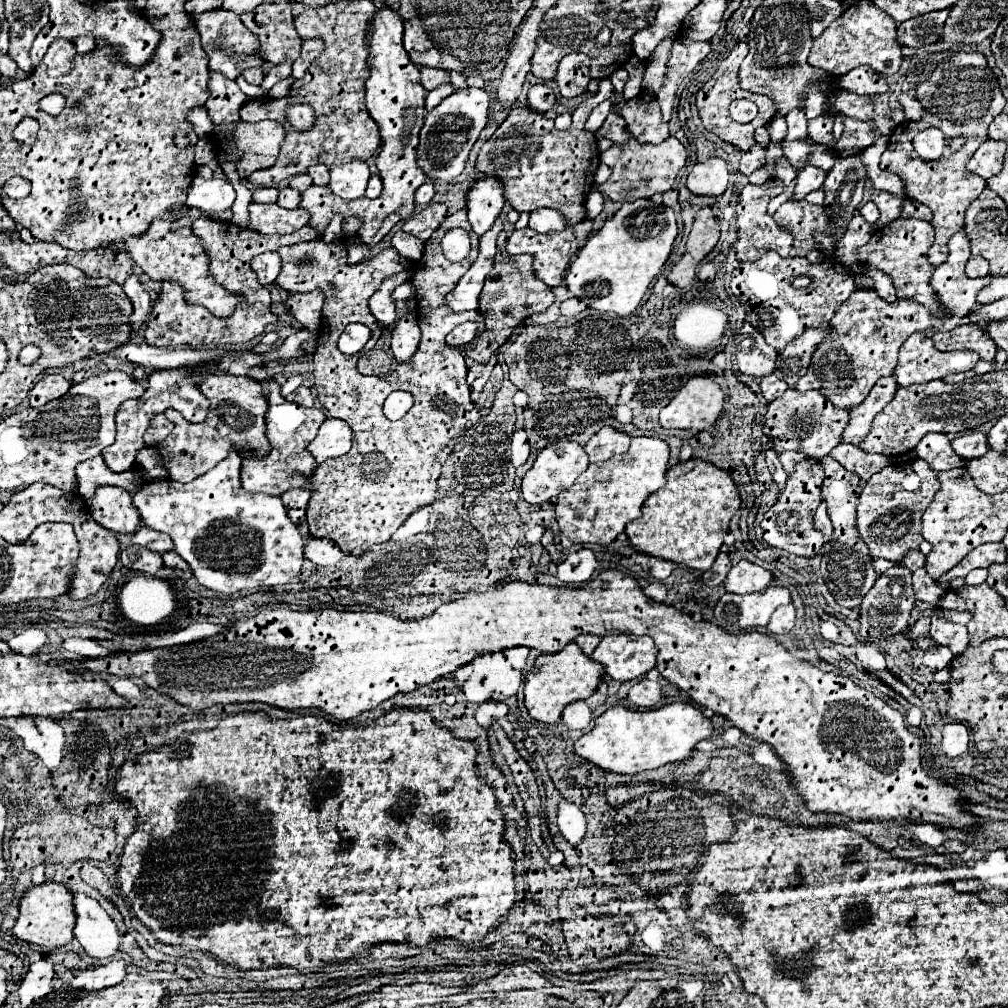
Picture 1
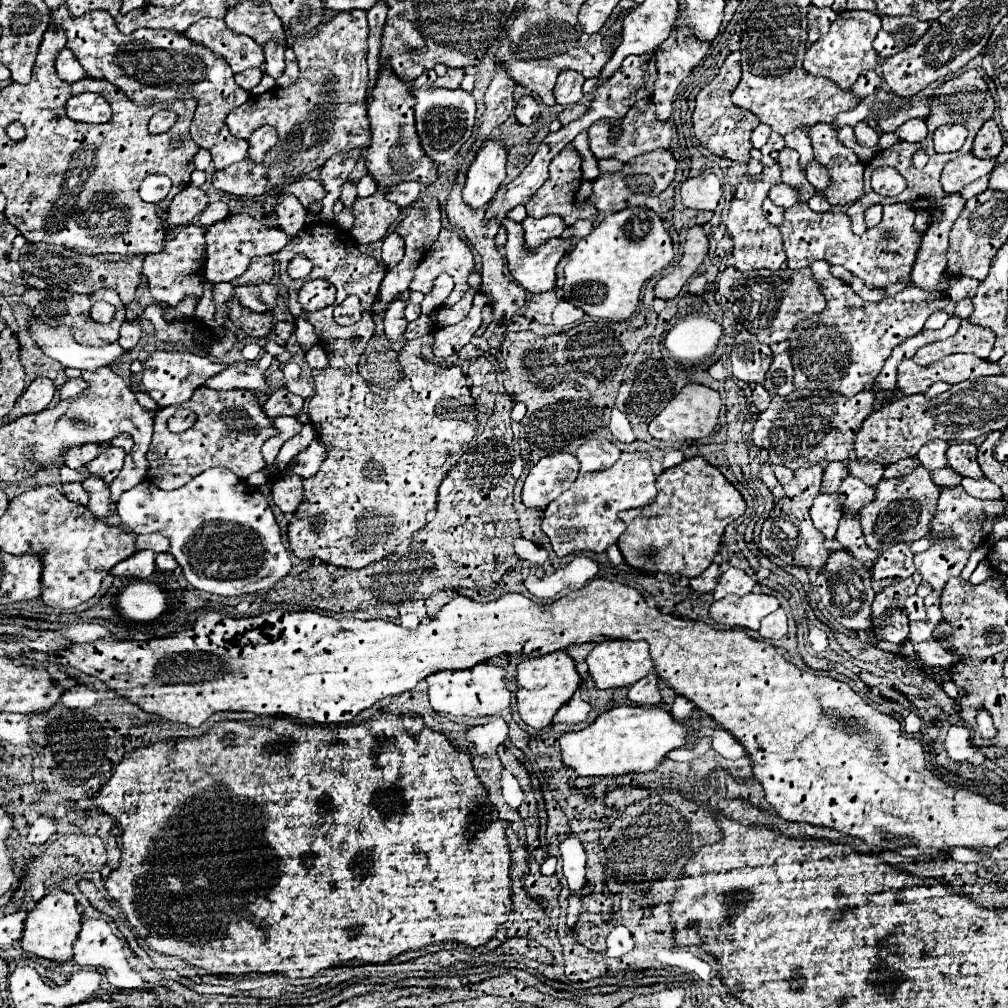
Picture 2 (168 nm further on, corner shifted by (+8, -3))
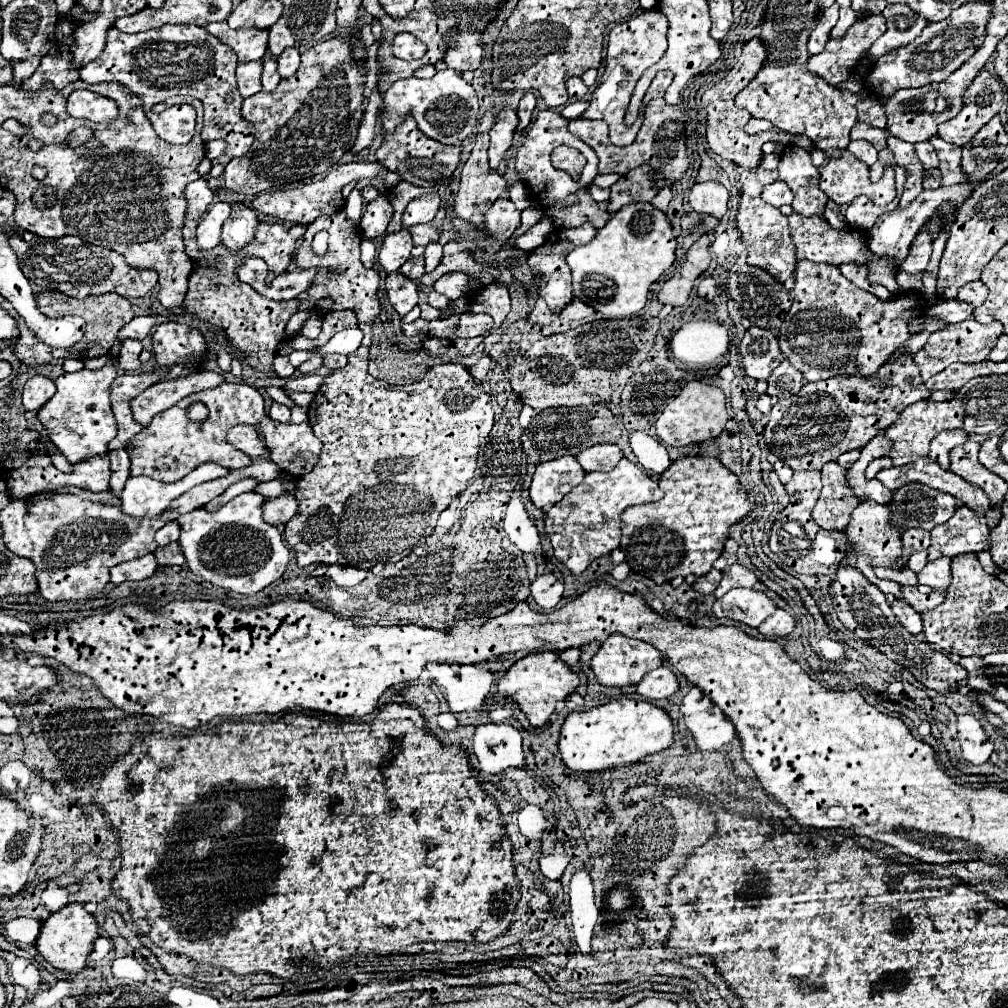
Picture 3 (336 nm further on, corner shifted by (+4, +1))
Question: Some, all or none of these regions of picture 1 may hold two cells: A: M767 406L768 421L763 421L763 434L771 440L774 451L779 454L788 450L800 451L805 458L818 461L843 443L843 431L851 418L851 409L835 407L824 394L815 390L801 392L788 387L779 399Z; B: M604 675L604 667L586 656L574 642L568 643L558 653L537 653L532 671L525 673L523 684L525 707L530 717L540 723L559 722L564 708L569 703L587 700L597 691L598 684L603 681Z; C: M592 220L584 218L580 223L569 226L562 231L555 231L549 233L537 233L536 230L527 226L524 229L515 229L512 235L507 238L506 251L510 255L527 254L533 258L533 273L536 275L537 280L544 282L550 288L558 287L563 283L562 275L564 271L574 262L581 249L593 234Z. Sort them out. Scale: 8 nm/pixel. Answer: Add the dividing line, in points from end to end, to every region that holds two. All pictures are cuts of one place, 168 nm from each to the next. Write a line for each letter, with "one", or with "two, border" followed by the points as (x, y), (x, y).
A: one
B: one
C: one

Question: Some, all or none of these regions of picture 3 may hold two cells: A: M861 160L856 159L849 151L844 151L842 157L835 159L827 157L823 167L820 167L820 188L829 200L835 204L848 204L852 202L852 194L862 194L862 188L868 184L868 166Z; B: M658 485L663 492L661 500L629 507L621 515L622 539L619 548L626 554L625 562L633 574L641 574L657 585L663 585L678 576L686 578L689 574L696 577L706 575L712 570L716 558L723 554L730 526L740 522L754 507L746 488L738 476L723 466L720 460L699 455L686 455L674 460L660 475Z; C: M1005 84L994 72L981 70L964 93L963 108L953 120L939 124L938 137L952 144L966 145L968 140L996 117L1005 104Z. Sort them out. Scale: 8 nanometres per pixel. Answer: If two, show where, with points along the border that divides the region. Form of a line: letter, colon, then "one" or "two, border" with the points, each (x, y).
A: one
B: one
C: one

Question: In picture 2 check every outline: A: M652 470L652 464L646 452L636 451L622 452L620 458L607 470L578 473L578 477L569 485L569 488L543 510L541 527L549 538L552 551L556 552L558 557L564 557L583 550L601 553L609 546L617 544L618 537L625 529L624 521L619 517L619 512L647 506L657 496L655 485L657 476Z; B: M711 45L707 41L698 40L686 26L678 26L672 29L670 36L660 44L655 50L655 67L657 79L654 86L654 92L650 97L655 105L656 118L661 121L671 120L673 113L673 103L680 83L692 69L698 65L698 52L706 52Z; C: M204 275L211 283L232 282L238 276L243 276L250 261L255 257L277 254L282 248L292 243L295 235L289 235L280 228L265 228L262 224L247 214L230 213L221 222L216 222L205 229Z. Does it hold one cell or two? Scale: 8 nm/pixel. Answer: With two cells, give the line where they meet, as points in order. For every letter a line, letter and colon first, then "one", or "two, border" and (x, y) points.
A: one
B: one
C: one

